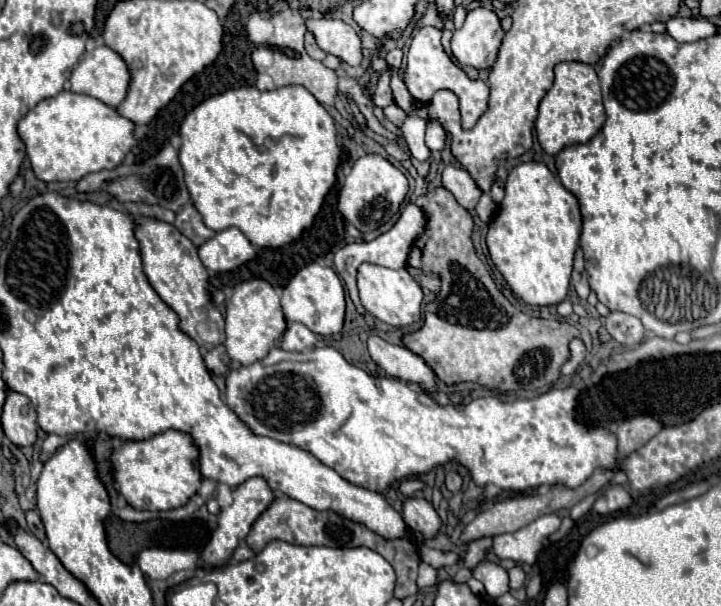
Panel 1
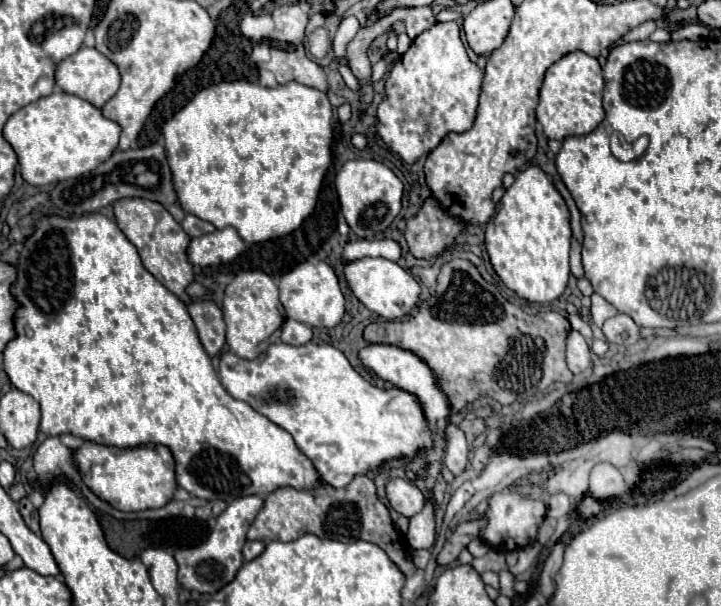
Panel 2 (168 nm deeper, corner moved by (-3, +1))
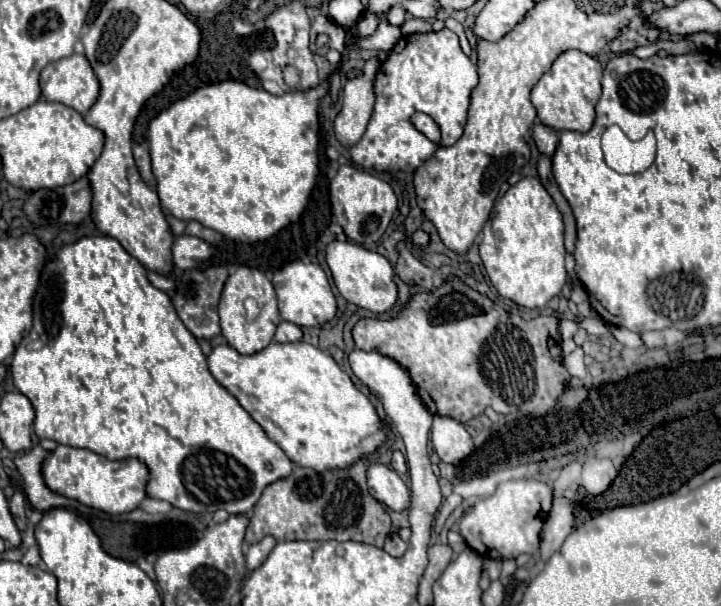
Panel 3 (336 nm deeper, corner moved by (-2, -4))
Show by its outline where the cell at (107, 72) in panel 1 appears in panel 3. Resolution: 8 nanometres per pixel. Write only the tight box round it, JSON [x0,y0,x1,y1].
[40,54,100,114]

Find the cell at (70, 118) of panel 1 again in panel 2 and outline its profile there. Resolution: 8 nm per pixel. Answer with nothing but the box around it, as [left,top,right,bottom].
[3,91,121,185]

